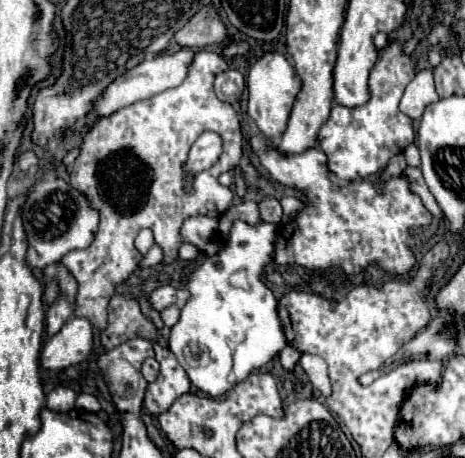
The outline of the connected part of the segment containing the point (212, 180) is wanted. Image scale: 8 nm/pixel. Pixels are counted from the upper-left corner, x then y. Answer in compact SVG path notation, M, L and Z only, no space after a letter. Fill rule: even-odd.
M207 50L197 52L195 66L191 66L191 74L181 86L125 106L111 116L103 116L87 132L69 182L77 186L77 190L89 194L93 206L101 214L101 222L89 248L73 250L61 260L79 282L75 316L89 318L97 328L107 326L107 304L115 284L127 280L141 260L141 254L133 246L141 228L153 230L155 242L165 250L163 260L173 262L181 246L181 224L189 216L203 214L217 218L231 206L233 192L221 186L217 178L221 172L239 164L243 138L235 110L213 92L217 72L227 68L229 64L221 54ZM205 130L213 130L223 138L223 154L211 170L203 170L195 176L193 192L185 192L187 178L183 164L187 162L189 148Z

